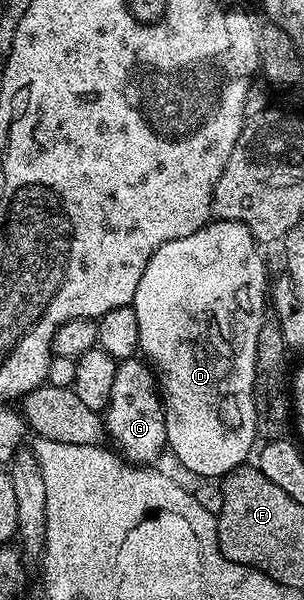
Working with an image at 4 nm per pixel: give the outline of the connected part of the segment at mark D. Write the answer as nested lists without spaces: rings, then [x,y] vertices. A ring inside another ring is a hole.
[[[236,220],[211,221],[196,233],[156,249],[134,294],[132,306],[140,324],[138,345],[156,372],[166,409],[169,450],[174,450],[175,457],[192,474],[206,479],[217,480],[243,466],[256,443],[256,341],[262,320],[268,315],[268,279],[266,283],[266,267],[258,248],[254,235],[244,224]]]

